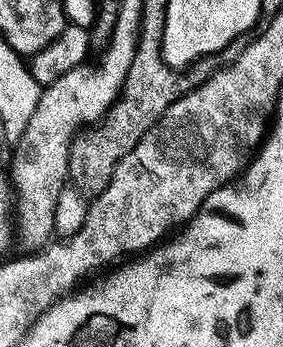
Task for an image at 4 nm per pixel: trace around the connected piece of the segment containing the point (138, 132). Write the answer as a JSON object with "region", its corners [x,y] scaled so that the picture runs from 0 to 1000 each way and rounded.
{"region":[[[753,161],[714,164],[675,182],[647,205],[597,193],[576,167],[551,164],[537,182],[537,210],[466,205],[438,242],[428,285],[392,308],[378,334],[332,363],[314,363],[258,398],[254,455],[244,490],[276,493],[279,542],[311,562],[350,562],[396,522],[417,470],[484,421],[484,412],[551,360],[569,331],[643,274],[693,256],[763,202]]]}

